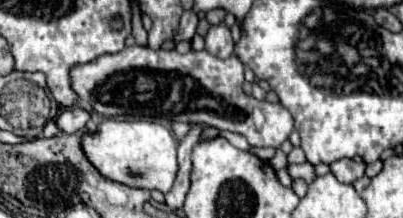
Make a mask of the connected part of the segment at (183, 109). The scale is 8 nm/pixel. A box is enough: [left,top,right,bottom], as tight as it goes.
[70,45,292,147]

